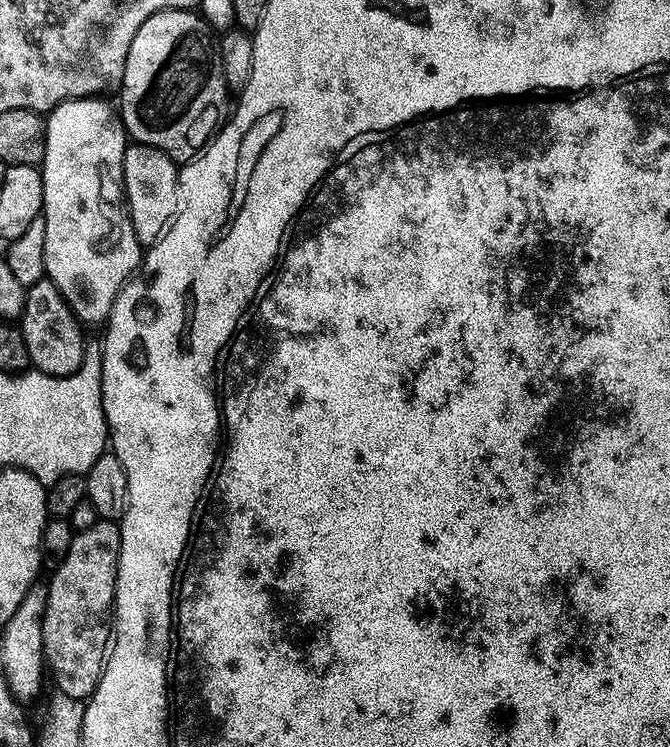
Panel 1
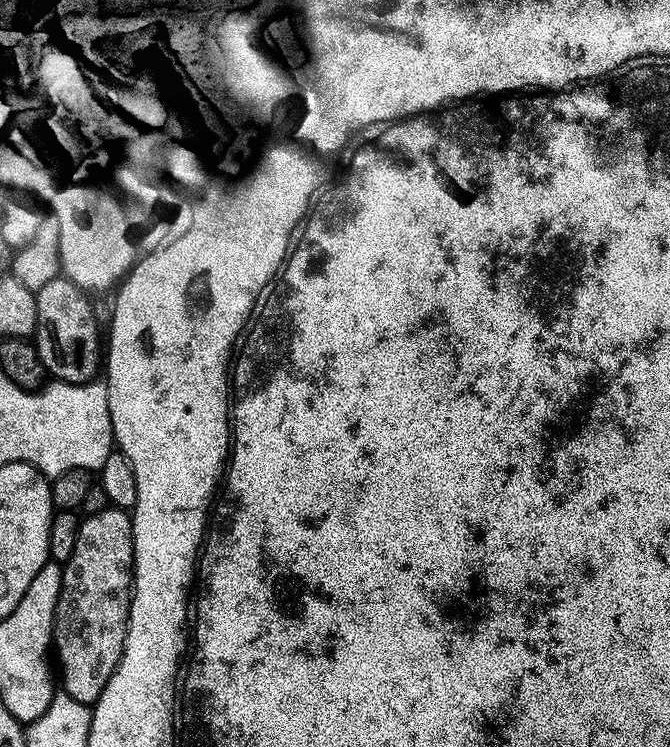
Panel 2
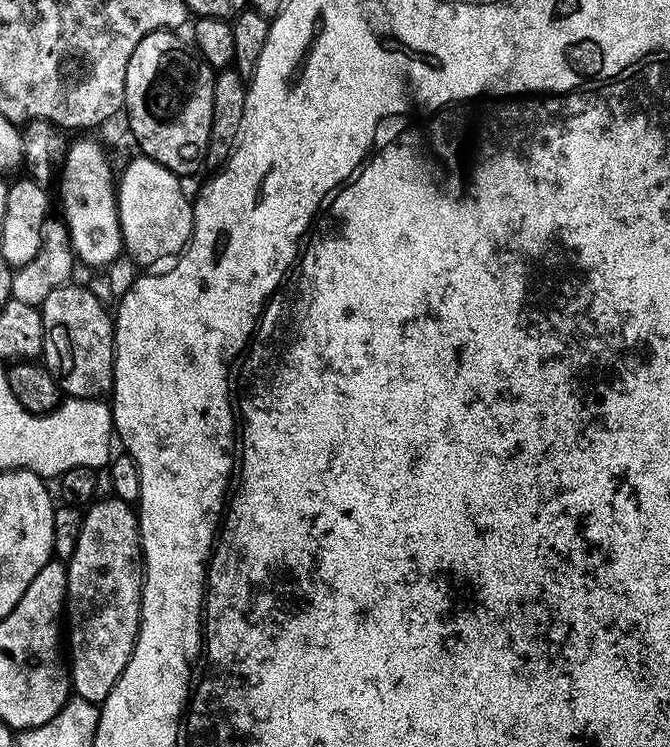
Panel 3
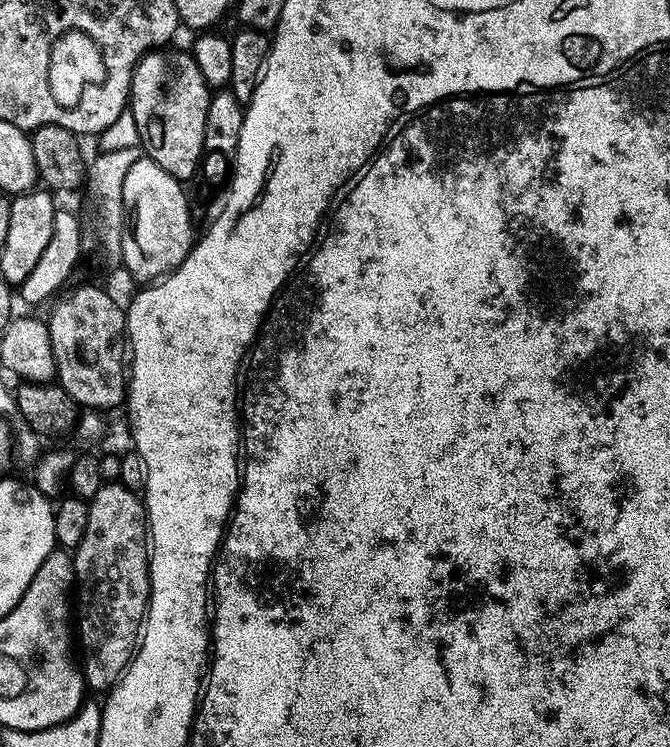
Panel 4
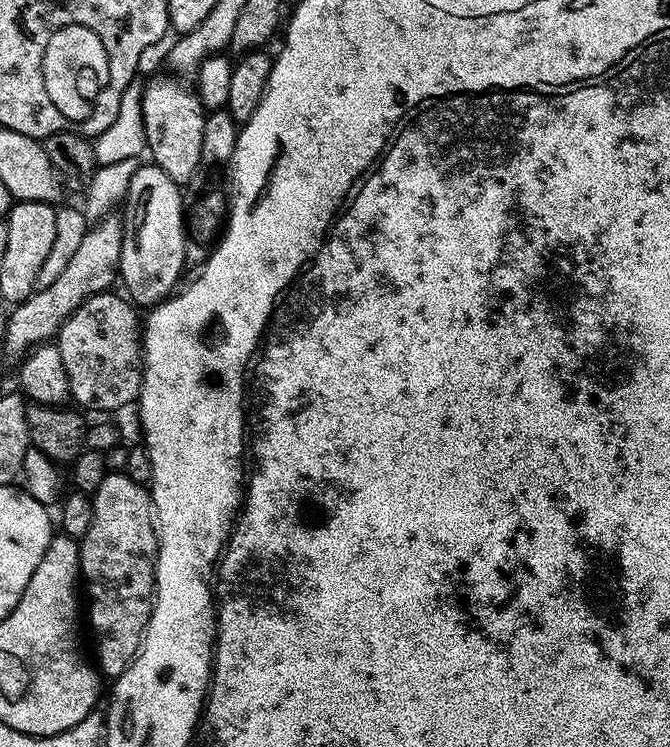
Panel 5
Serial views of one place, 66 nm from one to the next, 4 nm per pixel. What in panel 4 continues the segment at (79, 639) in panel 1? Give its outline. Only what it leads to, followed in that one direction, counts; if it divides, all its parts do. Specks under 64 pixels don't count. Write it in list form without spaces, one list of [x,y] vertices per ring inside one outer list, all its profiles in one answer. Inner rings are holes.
[[[105,482],[94,494],[94,498],[88,501],[88,517],[86,518],[86,534],[82,534],[82,542],[71,553],[72,575],[74,577],[74,628],[78,633],[80,631],[80,656],[78,652],[78,668],[83,673],[85,685],[101,694],[107,693],[115,685],[116,681],[123,676],[128,668],[128,663],[136,654],[136,649],[140,642],[142,629],[144,626],[144,617],[148,614],[148,596],[152,593],[152,583],[148,577],[148,562],[150,559],[150,544],[146,539],[146,513],[144,511],[143,499],[135,491],[119,482]]]

